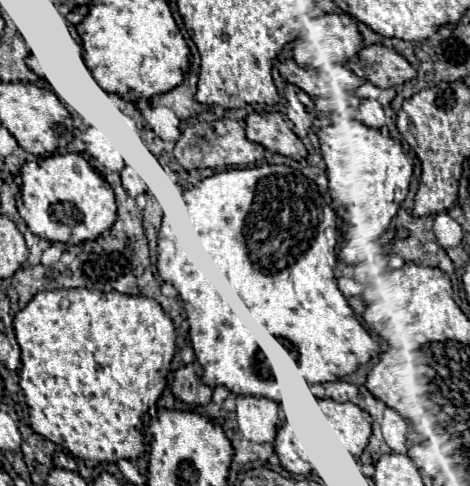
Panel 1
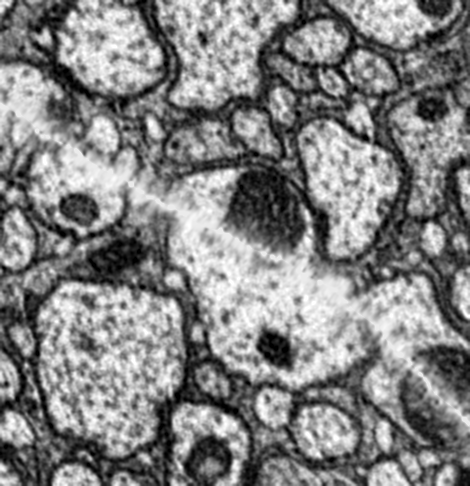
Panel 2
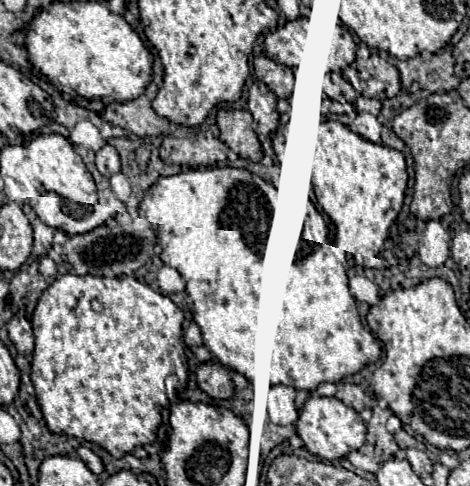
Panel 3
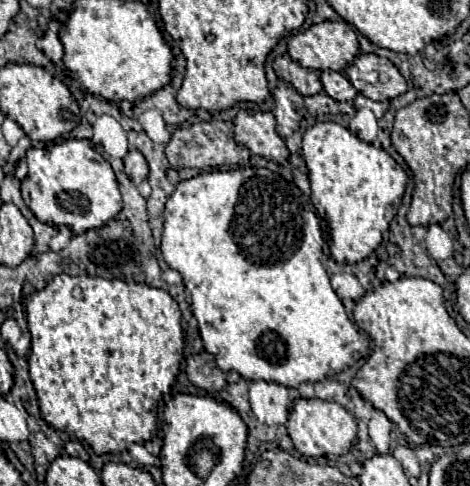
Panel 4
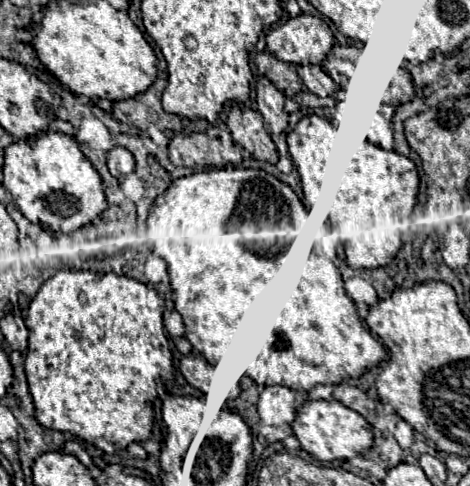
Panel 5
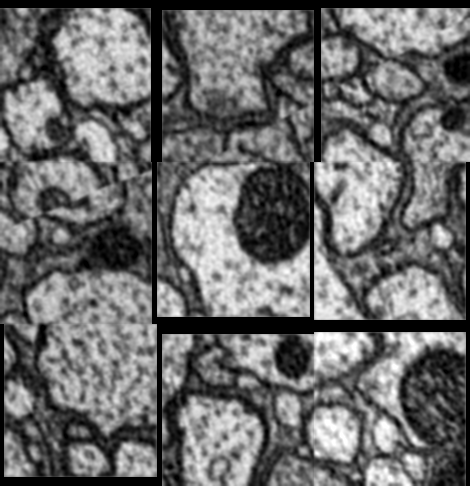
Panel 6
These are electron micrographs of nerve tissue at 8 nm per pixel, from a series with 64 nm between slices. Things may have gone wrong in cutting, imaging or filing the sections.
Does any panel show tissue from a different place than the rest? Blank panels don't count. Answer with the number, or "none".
none

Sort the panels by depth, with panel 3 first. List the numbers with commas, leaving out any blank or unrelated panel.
3, 5, 2, 4, 1, 6

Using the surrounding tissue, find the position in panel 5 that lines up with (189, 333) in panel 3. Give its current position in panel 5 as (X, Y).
(171, 326)

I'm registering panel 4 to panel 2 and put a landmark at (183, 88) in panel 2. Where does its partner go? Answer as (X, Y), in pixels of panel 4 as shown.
(188, 92)

